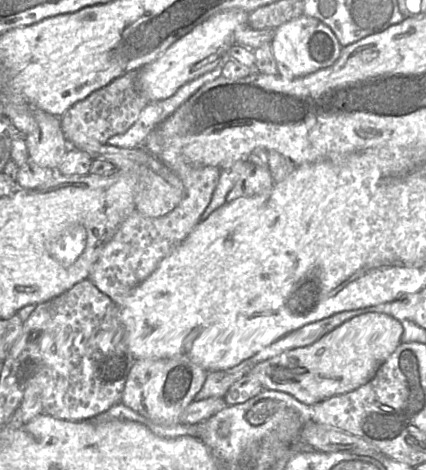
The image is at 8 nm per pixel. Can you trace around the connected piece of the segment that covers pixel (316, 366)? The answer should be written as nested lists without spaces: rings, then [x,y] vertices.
[[[362,314],[308,346],[286,351],[258,363],[248,374],[255,375],[265,389],[286,392],[307,405],[313,405],[369,382],[402,342],[402,334],[402,324],[388,314]]]

